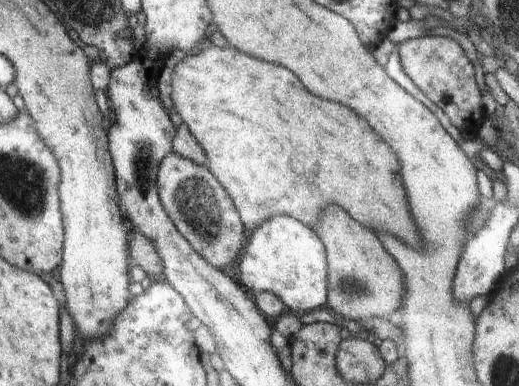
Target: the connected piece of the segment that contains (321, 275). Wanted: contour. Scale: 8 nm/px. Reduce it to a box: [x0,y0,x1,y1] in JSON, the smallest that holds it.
[235,217,328,313]

